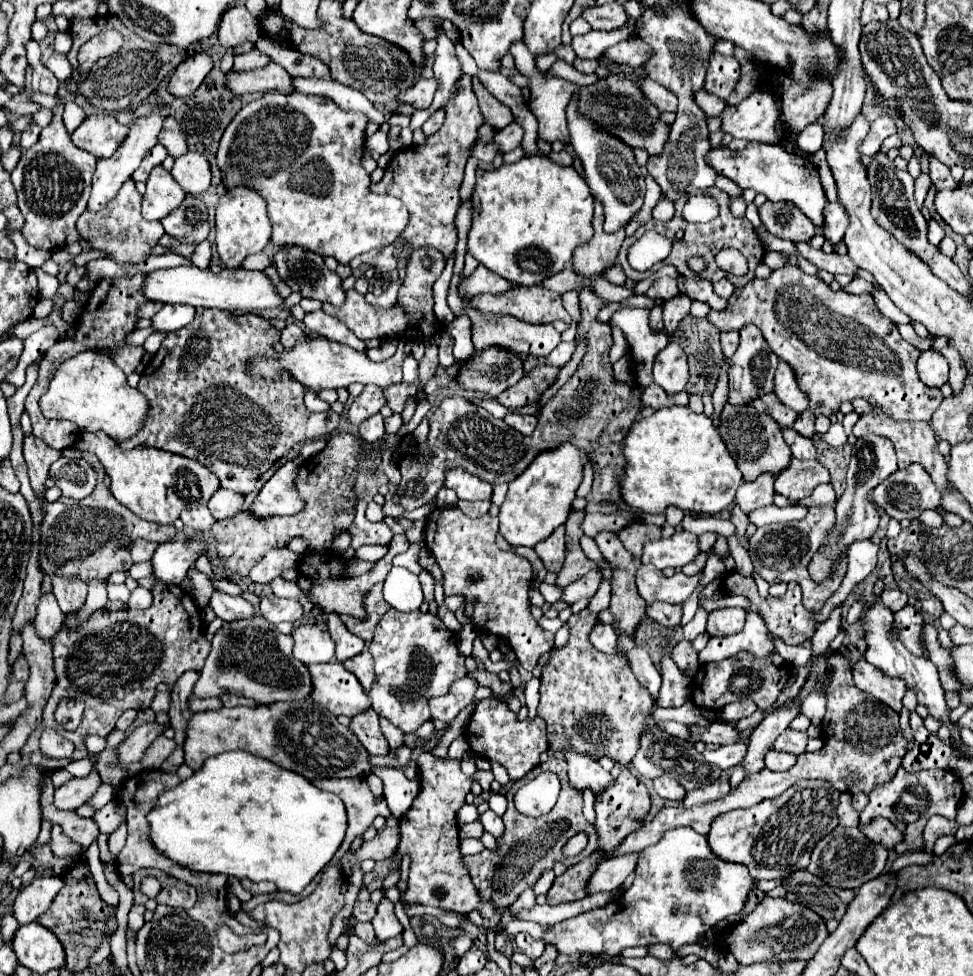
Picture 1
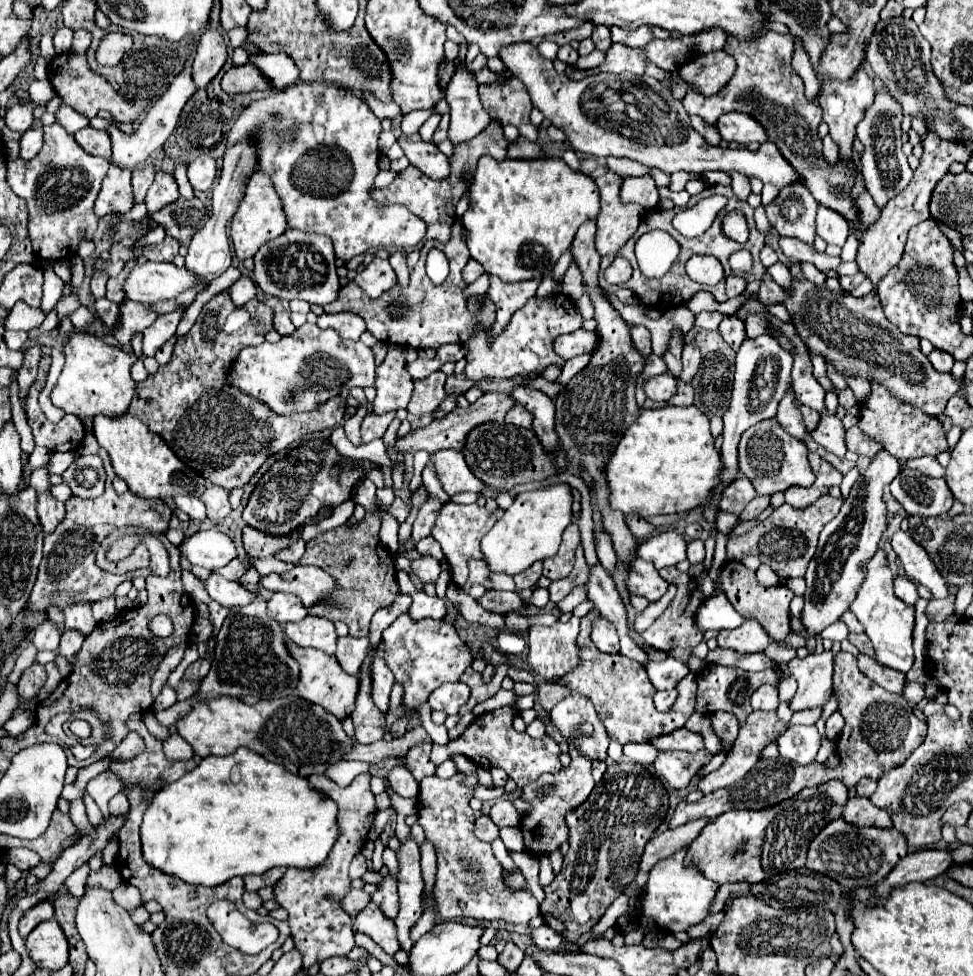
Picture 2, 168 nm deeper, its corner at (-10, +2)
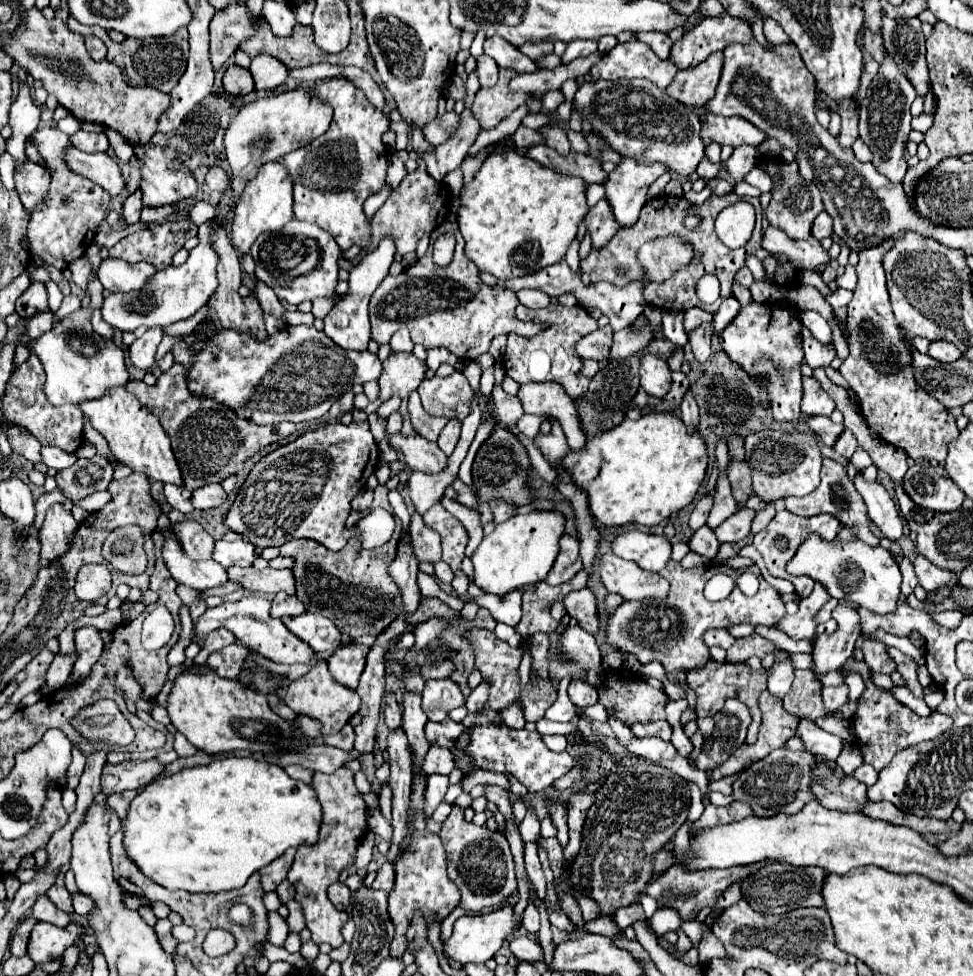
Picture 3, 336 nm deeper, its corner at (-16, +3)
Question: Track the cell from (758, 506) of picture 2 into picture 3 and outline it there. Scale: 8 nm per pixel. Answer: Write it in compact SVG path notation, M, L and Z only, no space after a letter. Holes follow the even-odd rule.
M740 509L732 517L728 517L720 527L716 527L716 537L720 543L736 543L750 535L750 525L754 521L756 513L752 509Z

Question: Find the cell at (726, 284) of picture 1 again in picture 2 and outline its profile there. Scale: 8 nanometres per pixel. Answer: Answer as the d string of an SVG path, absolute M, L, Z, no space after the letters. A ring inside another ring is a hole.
M730 276L726 278L726 294L728 298L734 298L746 290L746 280L742 276Z

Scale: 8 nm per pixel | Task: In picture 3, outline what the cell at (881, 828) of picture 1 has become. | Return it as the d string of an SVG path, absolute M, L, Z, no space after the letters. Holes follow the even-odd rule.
M816 765L812 791L816 799L828 809L836 809L844 813L860 811L860 805L864 805L864 801L868 799L866 789L868 787L856 781L854 777L838 779L826 765Z

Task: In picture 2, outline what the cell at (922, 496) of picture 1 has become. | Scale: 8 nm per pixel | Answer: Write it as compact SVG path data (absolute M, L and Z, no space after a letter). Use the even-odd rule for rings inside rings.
M902 470L892 480L890 490L912 516L942 516L954 502L944 478L930 478L918 470Z

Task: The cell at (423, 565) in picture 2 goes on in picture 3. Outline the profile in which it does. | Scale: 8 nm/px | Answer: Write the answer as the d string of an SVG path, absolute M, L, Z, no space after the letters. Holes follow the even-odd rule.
M418 513L412 515L408 535L412 537L412 549L414 549L418 561L428 561L428 563L440 561L440 555L442 555L440 535L436 531L428 529Z

